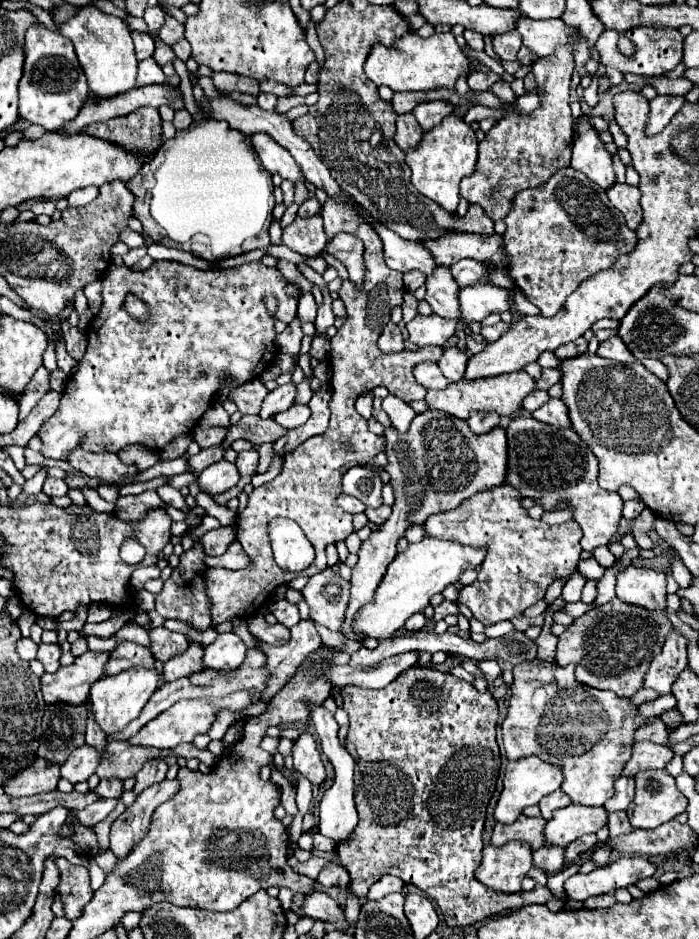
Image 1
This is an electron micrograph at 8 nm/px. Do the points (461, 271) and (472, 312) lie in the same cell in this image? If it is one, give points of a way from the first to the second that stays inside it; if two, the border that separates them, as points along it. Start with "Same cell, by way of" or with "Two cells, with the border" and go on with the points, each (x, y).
Two cells, with the border (460, 288), (466, 288), (477, 284), (491, 284)

